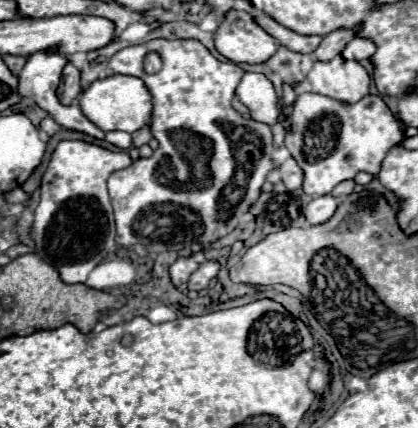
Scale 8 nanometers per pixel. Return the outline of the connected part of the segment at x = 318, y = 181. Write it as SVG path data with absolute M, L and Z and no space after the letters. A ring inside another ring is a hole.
M301 93L293 105L291 125L285 135L285 147L305 173L303 191L313 197L331 193L337 183L353 179L359 171L377 175L387 151L401 141L401 125L379 95L365 95L357 103L345 105L317 93Z

